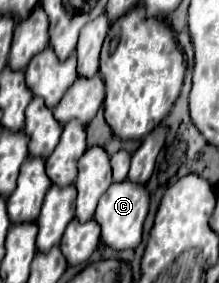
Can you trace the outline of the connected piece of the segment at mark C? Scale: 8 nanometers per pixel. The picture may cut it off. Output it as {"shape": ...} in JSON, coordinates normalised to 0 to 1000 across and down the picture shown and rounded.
{"shape":[[[594,640],[511,647],[502,668],[466,689],[466,710],[447,717],[447,739],[429,760],[429,781],[466,809],[475,866],[493,866],[530,887],[621,880],[648,852],[648,802],[658,802],[658,774],[676,760],[676,731],[685,731],[685,696],[648,654],[594,654]]]}

